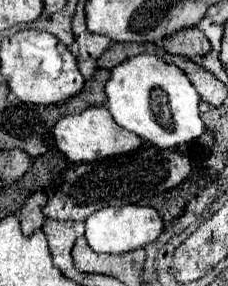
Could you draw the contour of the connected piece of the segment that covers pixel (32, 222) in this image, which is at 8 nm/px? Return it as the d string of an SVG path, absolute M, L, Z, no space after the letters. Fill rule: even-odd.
M38 191L38 193L32 193L24 207L20 209L20 223L22 223L22 233L24 235L32 235L32 231L40 229L42 223L44 223L44 213L42 213L42 207L46 205L48 201L48 195L44 191Z

